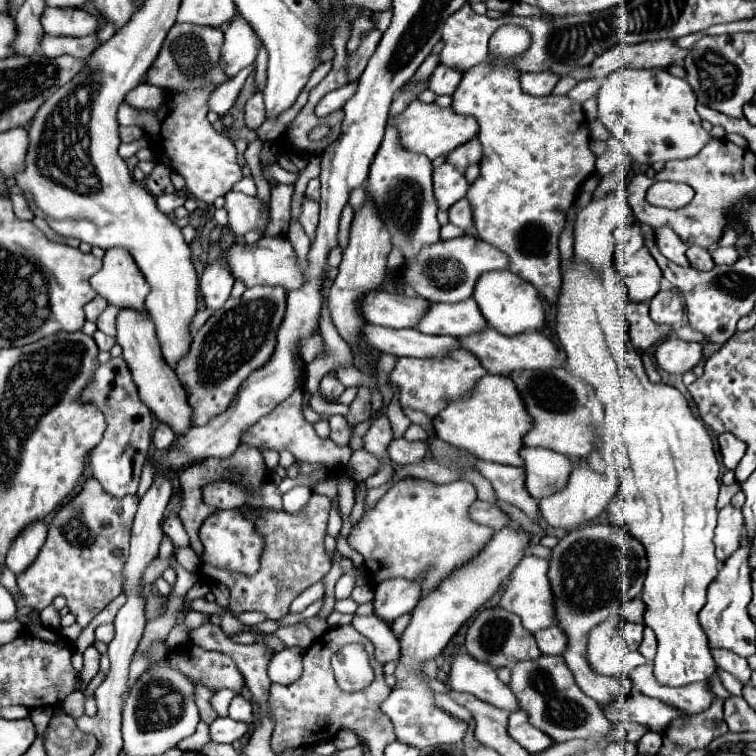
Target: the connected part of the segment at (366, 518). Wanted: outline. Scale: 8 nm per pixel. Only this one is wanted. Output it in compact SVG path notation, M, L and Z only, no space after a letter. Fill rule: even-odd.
M405 478L395 482L383 494L383 498L361 516L361 520L351 528L347 542L355 552L363 556L365 568L367 568L365 574L373 586L379 584L381 580L403 576L405 580L419 582L421 594L425 596L433 588L437 588L441 580L451 576L459 566L473 560L481 552L481 548L485 548L485 544L493 538L493 532L495 532L493 528L481 526L473 522L469 516L469 508L475 500L477 500L477 490L467 480L453 480L449 484L433 484L429 480Z

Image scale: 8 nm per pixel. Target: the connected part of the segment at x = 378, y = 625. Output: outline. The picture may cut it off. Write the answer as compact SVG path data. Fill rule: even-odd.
M353 616L353 628L369 638L375 646L375 658L381 664L399 660L399 640L393 636L391 628L377 616Z

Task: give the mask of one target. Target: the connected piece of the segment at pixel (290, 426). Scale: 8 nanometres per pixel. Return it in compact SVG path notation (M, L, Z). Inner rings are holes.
M299 376L299 380L297 380L297 390L287 400L283 400L283 404L277 404L269 414L260 418L242 435L241 441L258 449L266 447L277 452L289 450L297 460L303 460L303 462L321 462L331 468L345 466L349 462L353 450L349 446L339 446L329 438L323 440L315 434L315 428L305 420L305 416L301 412L301 402L303 402L301 386L303 386L303 376Z

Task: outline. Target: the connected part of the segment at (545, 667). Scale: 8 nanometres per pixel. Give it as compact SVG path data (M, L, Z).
M541 656L537 662L517 662L511 674L509 688L517 696L521 710L529 714L529 722L549 734L555 742L573 738L601 740L611 728L609 720L605 720L605 714L601 712L601 706L577 688L575 678L569 672L563 656Z

